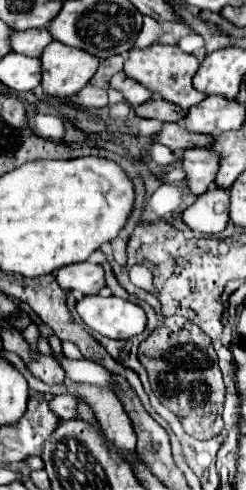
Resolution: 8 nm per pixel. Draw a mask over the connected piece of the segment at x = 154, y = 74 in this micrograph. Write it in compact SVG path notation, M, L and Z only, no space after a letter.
M150 45L146 49L132 49L130 51L128 61L124 63L124 73L130 79L146 85L154 97L174 103L186 111L206 97L204 93L200 93L192 87L192 77L198 71L198 65L200 63L194 55L182 53L176 45Z

